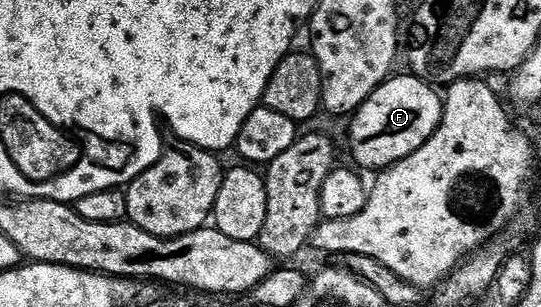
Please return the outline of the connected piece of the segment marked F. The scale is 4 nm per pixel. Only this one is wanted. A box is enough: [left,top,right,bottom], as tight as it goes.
[348,74,443,172]

